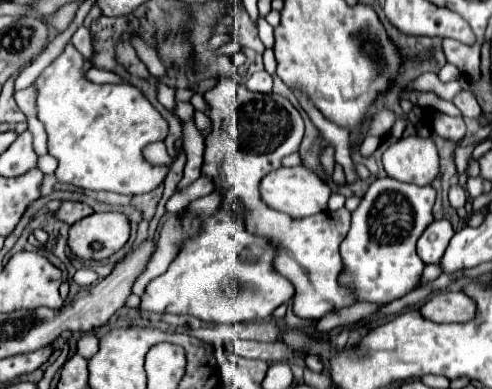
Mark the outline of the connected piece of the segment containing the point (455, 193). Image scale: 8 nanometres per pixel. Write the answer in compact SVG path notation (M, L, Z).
M451 185L451 189L449 189L449 203L451 203L451 207L453 207L453 209L463 207L465 201L467 201L465 191L463 191L459 185Z

